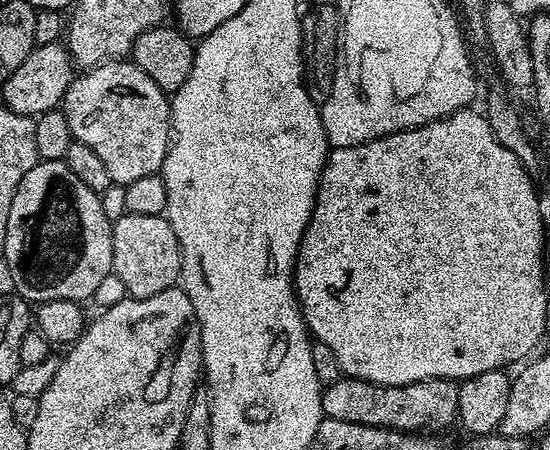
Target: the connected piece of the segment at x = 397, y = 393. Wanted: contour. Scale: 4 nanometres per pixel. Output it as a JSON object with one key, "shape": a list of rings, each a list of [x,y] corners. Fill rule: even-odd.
{"shape":[[[340,376],[333,384],[322,387],[323,413],[333,420],[349,420],[353,424],[384,426],[390,430],[417,432],[432,422],[435,426],[447,426],[459,417],[458,385],[449,378],[427,378],[424,382],[410,382],[404,386],[382,386],[376,382],[366,382],[360,378]]]}

